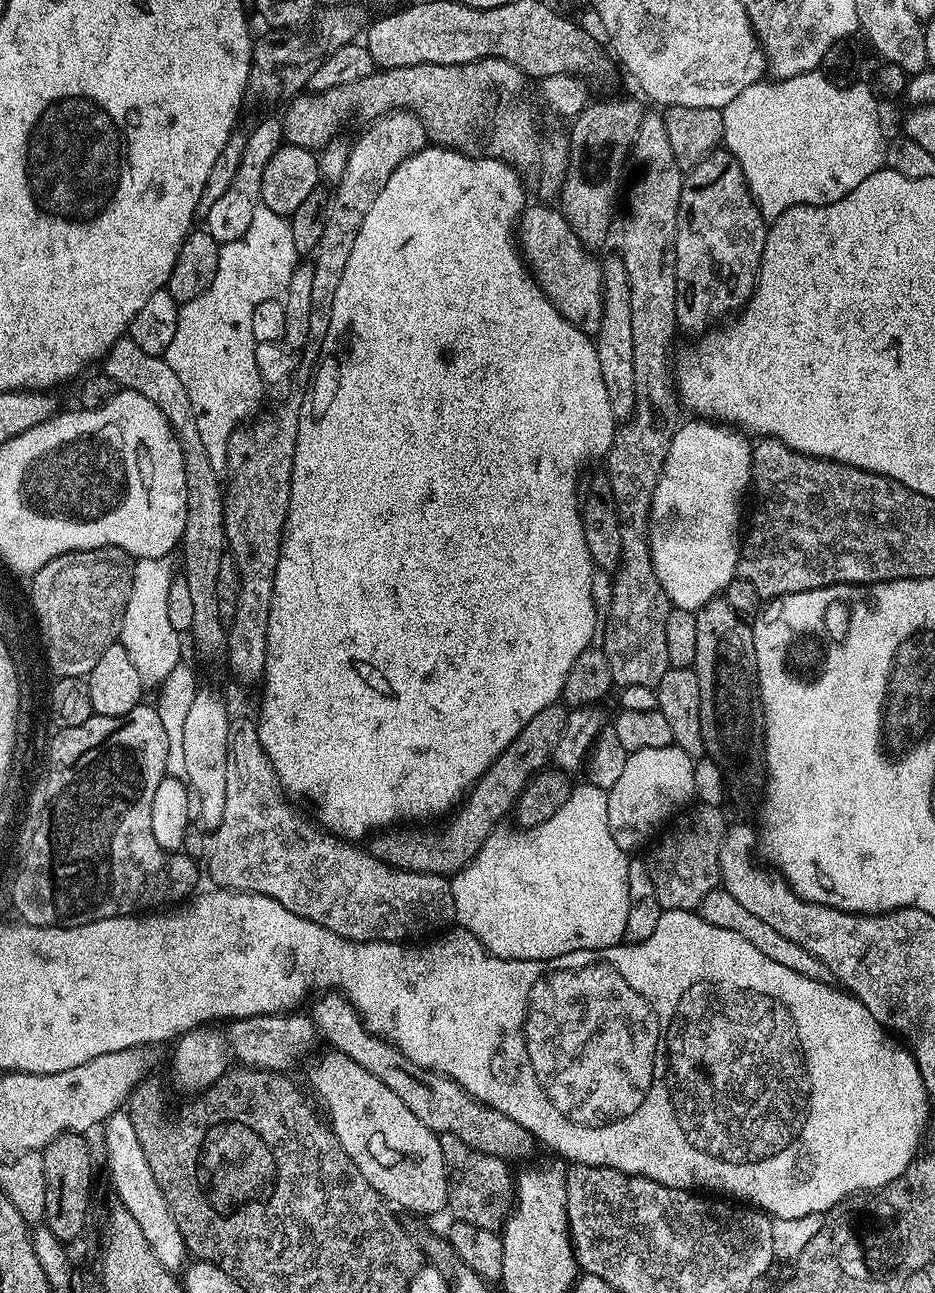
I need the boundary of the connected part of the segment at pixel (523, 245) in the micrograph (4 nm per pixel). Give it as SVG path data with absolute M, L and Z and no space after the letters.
M536 202L536 205L525 207L518 221L518 247L536 281L540 283L540 289L550 298L550 302L578 330L594 334L602 326L602 302L604 301L604 270L601 261L595 260L593 253L585 248L584 243L574 234L574 230L568 225L568 219L564 213L544 202Z

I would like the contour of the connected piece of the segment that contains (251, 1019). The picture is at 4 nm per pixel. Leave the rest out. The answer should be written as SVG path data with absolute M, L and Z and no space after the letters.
M277 1014L275 1016L248 1016L244 1020L231 1021L230 1052L241 1065L250 1068L266 1068L269 1072L292 1070L296 1063L315 1046L318 1033L307 1015Z

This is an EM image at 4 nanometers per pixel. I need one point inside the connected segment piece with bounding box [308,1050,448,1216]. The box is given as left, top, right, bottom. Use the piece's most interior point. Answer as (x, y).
(402, 1159)

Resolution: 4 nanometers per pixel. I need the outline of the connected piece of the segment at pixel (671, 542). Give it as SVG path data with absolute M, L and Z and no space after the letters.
M707 418L688 419L677 427L658 478L658 486L654 486L648 541L654 572L662 582L662 590L666 590L666 598L673 608L696 613L724 594L732 579L735 581L738 576L742 543L740 503L744 500L744 491L749 491L752 479L752 444L747 435L723 423Z

